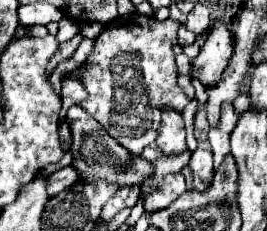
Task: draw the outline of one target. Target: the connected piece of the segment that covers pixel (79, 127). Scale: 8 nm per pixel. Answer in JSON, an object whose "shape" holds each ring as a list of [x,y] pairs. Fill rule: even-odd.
{"shape":[[[72,106],[68,110],[68,122],[70,122],[70,130],[72,130],[72,154],[74,154],[74,162],[72,166],[78,170],[78,182],[92,182],[98,178],[110,180],[110,182],[118,182],[120,186],[124,184],[134,184],[134,154],[126,152],[126,148],[122,148],[112,136],[108,136],[108,132],[80,106]]]}

